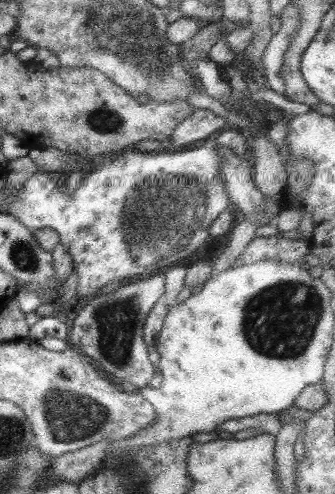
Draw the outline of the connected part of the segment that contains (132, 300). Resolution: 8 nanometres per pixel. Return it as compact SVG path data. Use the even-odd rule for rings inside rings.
M158 273L120 283L113 292L97 290L93 296L79 300L72 329L66 338L69 347L88 357L102 374L121 378L144 391L156 367L147 359L143 323L149 309L161 299L163 289L164 275Z

